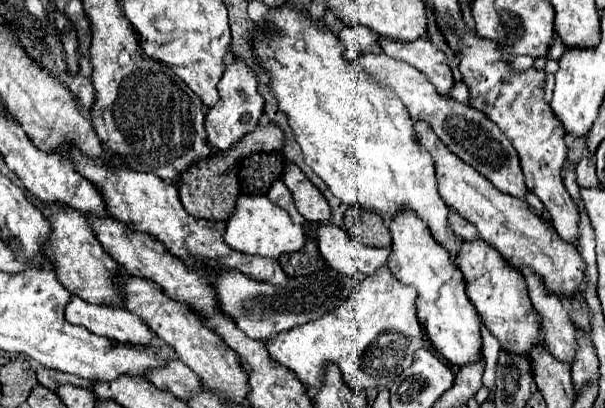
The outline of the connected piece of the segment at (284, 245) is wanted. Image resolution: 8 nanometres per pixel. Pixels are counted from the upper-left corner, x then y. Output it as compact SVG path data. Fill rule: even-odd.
M239 194L237 206L233 216L227 220L227 230L225 230L225 242L243 254L251 256L263 256L263 258L279 258L281 254L291 254L303 248L305 236L303 228L293 224L289 214L275 206L267 194L251 196L251 194Z

